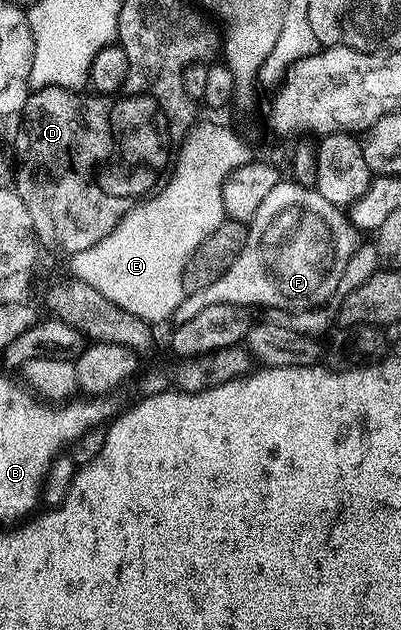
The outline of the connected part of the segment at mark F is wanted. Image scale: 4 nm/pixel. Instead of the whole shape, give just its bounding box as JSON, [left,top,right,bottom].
[176,181,359,320]

